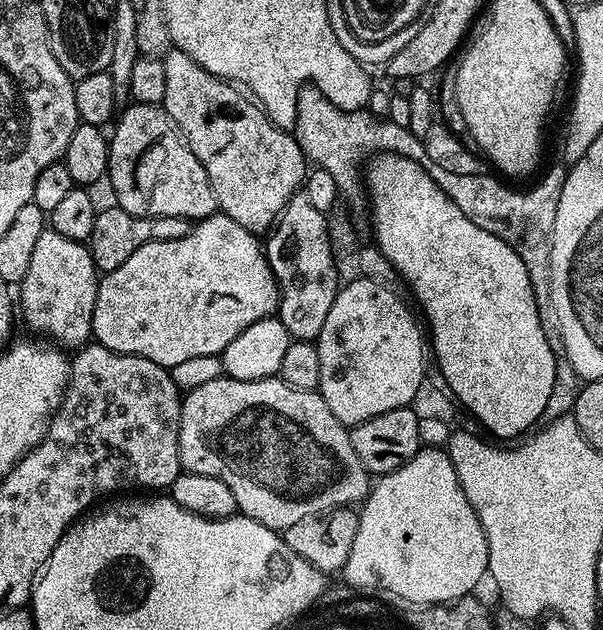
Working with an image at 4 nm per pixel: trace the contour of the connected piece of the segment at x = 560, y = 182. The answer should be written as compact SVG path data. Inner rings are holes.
M311 85L301 87L298 93L296 126L294 128L296 144L303 149L305 160L309 164L330 173L330 177L334 177L334 181L341 184L345 182L344 151L356 155L363 147L370 146L372 139L381 139L382 142L392 146L389 148L393 152L406 153L408 158L420 163L422 169L426 169L430 173L432 180L452 198L454 205L458 205L458 209L462 209L462 213L466 213L466 217L482 221L482 219L488 219L488 215L492 211L508 209L506 213L524 213L524 215L540 219L540 217L548 217L550 213L557 211L560 190L563 189L568 176L568 172L563 166L546 172L533 187L528 187L525 191L515 191L514 188L499 183L495 179L497 176L492 173L482 175L446 173L446 169L442 169L440 166L434 165L434 161L430 161L430 156L426 154L423 142L419 138L415 139L411 135L412 133L406 127L399 127L387 121L374 121L373 116L364 111L338 109L318 88Z

